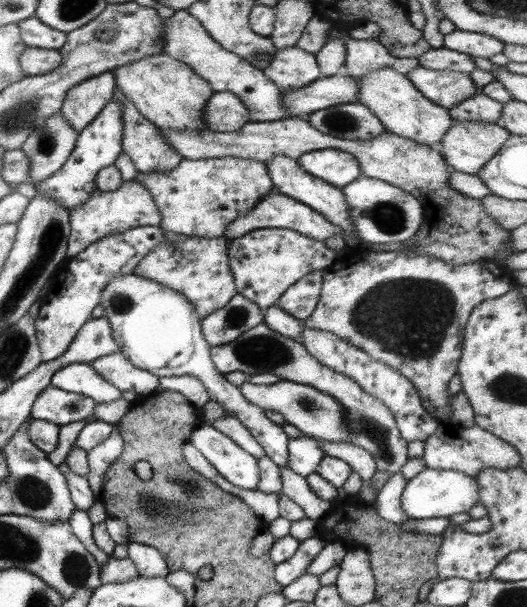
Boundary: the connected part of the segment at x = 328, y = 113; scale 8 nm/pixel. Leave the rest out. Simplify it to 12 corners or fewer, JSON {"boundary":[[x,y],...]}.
{"boundary":[[358,102],[316,110],[306,120],[336,139],[371,140],[385,130]]}

